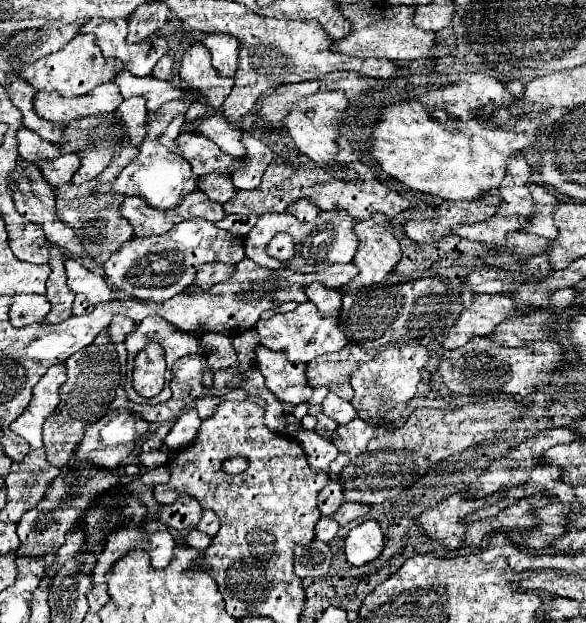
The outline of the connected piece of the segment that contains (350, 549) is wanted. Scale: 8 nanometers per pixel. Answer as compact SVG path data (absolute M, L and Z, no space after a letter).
M366 520L356 528L352 528L344 542L346 560L352 566L362 566L374 560L382 552L382 548L384 548L384 534L376 520Z

